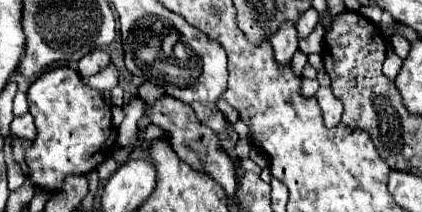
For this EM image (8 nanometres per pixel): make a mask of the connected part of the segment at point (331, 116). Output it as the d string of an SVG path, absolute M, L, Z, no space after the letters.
M320 87L314 95L314 99L318 101L320 109L322 109L322 117L324 117L324 125L326 127L336 127L340 125L340 117L342 117L342 101L332 93L330 87Z

